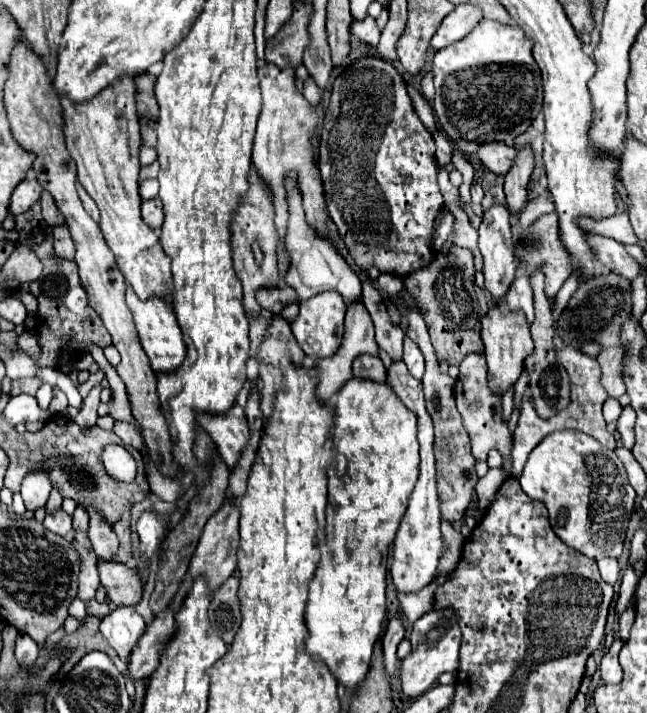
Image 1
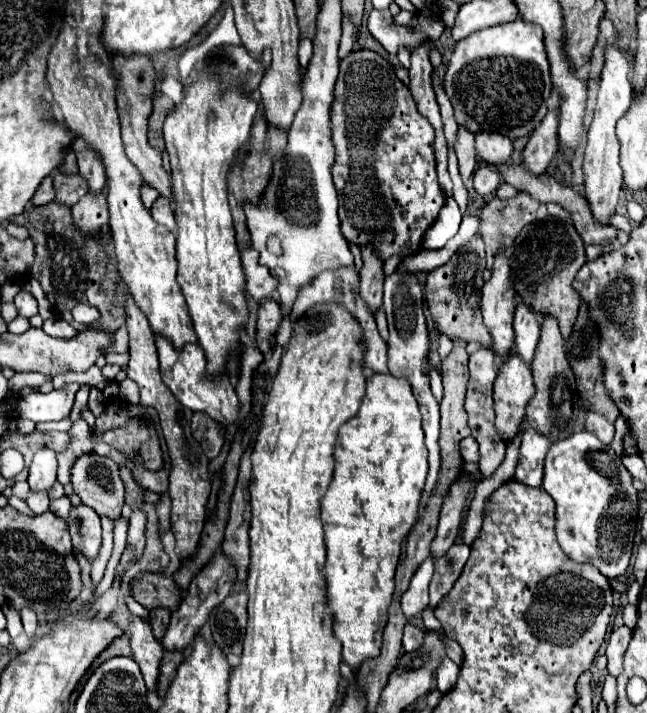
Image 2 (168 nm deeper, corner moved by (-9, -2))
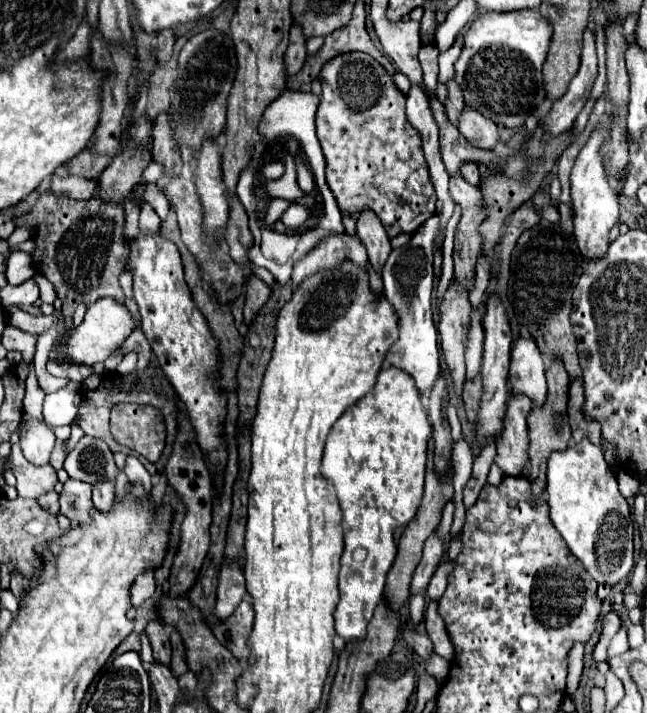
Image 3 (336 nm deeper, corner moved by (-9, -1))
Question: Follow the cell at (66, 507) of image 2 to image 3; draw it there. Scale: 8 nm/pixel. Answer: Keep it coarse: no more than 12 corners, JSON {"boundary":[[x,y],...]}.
{"boundary":[[55,491],[37,497],[45,511],[59,513],[59,495]]}

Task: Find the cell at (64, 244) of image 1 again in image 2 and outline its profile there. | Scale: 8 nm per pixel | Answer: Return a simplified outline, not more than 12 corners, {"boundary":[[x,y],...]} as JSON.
{"boundary":[[105,190],[71,208],[75,228],[99,234],[109,222]]}

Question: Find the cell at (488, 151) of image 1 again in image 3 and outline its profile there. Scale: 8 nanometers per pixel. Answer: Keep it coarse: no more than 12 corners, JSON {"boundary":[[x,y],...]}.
{"boundary":[[469,111],[459,115],[457,129],[471,145],[495,149],[497,125]]}

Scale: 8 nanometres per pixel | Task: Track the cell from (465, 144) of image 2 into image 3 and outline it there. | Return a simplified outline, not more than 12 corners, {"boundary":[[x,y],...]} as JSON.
{"boundary":[[455,79],[447,81],[447,117],[457,123],[463,93]]}

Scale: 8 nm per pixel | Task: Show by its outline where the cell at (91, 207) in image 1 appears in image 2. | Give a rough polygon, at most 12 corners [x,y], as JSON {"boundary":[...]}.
{"boundary":[[89,146],[77,152],[79,174],[89,192],[105,188],[105,168]]}

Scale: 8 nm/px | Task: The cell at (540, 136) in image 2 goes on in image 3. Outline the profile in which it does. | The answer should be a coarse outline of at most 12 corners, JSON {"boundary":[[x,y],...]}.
{"boundary":[[585,29],[581,67],[567,93],[545,117],[545,131],[561,135],[589,99],[597,77],[595,35]]}

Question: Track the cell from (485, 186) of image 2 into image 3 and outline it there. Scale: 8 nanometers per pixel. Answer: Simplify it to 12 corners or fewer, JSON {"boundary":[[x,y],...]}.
{"boundary":[[465,163],[461,175],[467,183],[479,185],[477,163]]}

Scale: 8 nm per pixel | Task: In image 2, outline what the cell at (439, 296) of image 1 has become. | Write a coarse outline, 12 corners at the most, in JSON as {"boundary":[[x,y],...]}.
{"boundary":[[481,238],[427,274],[439,334],[491,348],[479,292]]}

